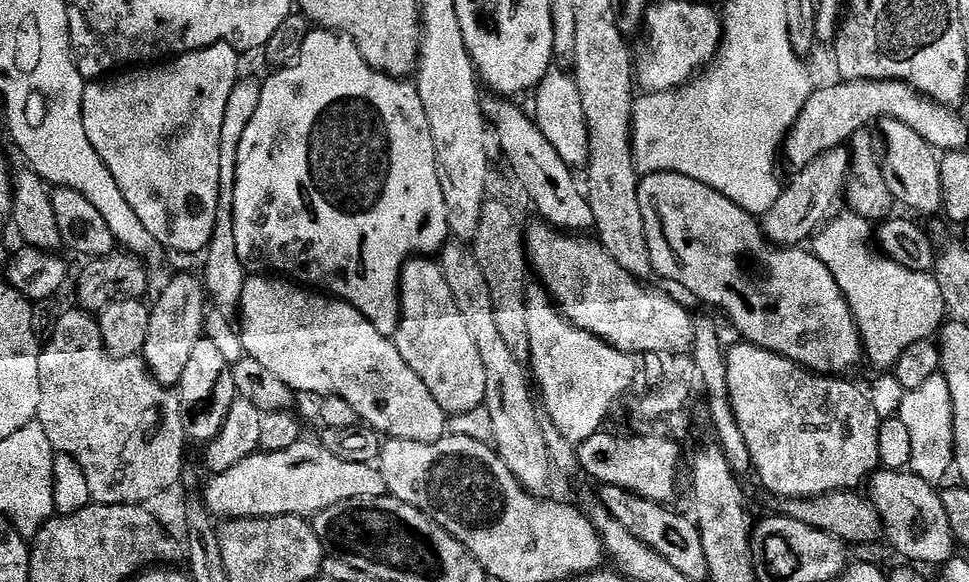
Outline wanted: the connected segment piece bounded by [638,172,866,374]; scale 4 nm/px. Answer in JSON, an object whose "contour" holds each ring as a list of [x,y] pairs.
{"contour":[[[649,172],[640,182],[640,204],[647,205],[648,200],[657,196],[664,199],[668,208],[688,207],[684,216],[645,215],[648,249],[655,275],[682,282],[705,305],[713,304],[714,307],[721,308],[723,315],[740,328],[747,343],[758,344],[761,348],[777,352],[809,372],[848,374],[859,362],[860,355],[865,355],[866,344],[852,307],[838,286],[834,274],[830,274],[827,266],[811,251],[800,246],[772,243],[764,235],[761,221],[747,208],[736,205],[713,188],[707,192],[684,188],[684,184],[680,184],[681,176],[676,172],[676,180],[664,180],[664,172]]]}

